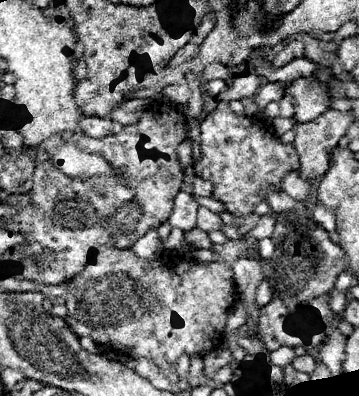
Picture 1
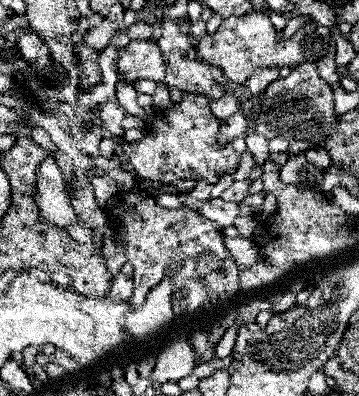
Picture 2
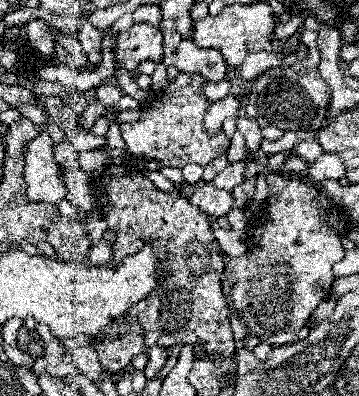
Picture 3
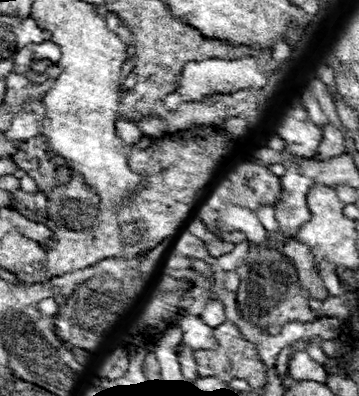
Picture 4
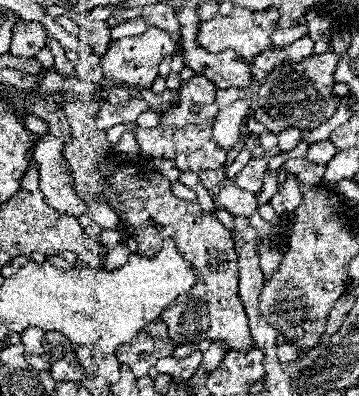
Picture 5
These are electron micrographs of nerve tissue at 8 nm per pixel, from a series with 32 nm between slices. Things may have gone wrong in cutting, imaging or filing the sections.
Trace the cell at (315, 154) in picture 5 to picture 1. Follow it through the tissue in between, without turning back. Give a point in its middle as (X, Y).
(265, 293)

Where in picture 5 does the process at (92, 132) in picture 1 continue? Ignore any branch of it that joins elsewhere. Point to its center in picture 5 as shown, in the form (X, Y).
(116, 259)

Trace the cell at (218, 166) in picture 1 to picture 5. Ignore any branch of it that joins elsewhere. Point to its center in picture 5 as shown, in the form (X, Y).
(185, 134)

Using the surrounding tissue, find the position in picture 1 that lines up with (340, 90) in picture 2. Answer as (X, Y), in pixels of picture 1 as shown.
(330, 299)

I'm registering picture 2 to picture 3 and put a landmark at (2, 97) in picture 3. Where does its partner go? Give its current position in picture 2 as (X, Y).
(2, 120)

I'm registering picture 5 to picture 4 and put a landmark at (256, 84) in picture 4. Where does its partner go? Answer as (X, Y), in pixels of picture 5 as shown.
(62, 147)

